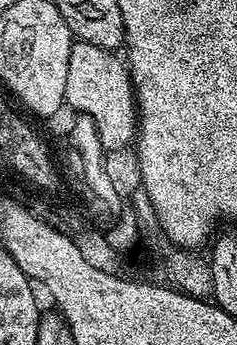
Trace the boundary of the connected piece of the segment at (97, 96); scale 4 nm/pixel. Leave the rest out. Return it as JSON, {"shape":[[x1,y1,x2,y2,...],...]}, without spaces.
{"shape":[[73,42,70,51,69,72,66,75,65,104,94,121,99,140,107,152,118,151,133,144,138,130,135,91,127,64,102,45]]}

